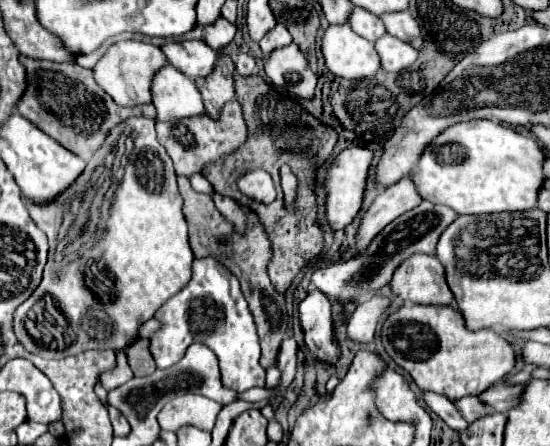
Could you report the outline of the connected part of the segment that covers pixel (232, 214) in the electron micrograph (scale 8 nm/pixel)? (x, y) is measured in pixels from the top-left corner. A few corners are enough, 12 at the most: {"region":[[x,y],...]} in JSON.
{"region":[[212,192],[216,208],[244,232],[244,212],[228,196]]}

